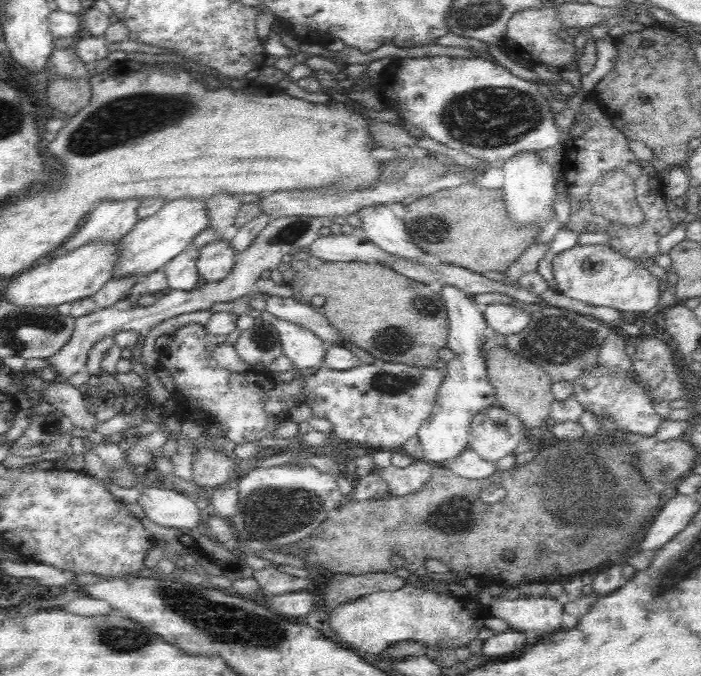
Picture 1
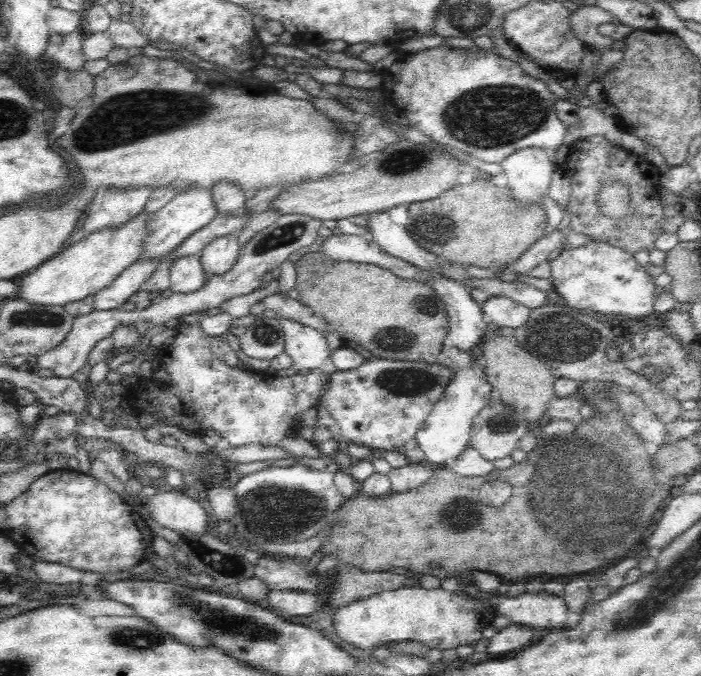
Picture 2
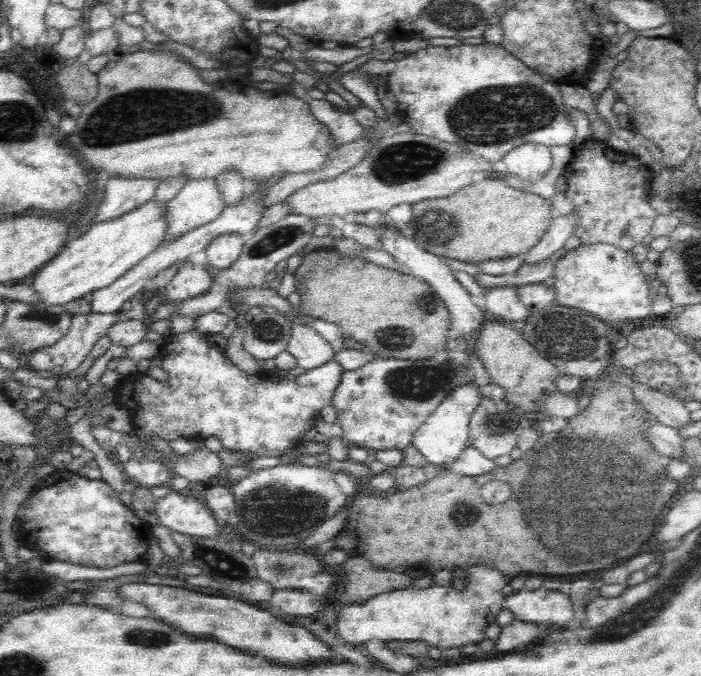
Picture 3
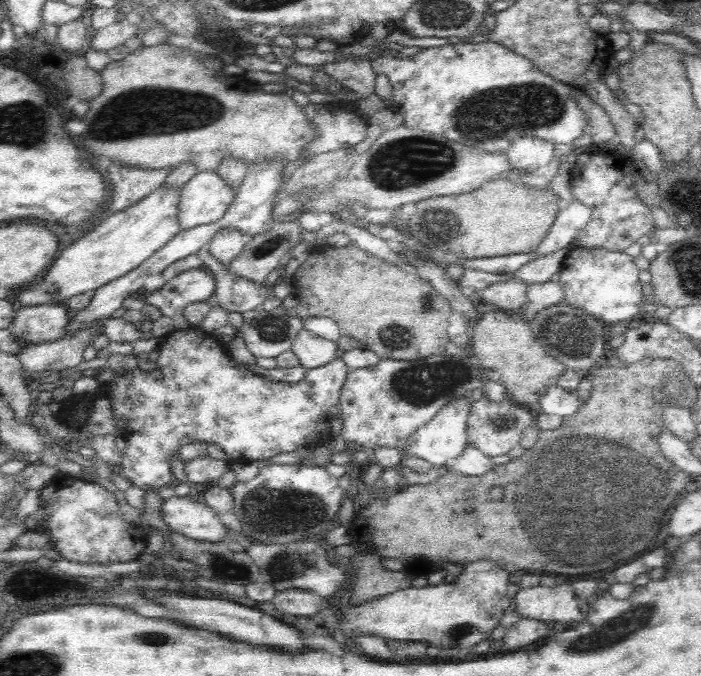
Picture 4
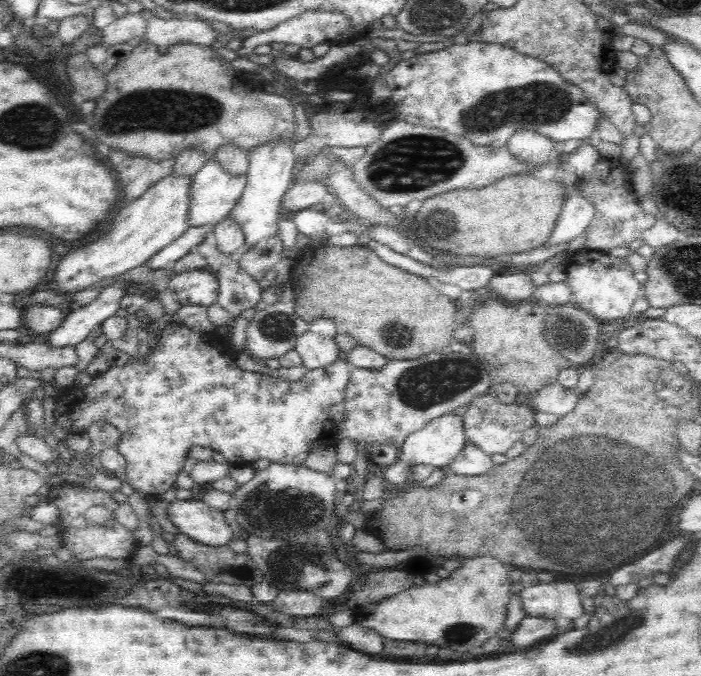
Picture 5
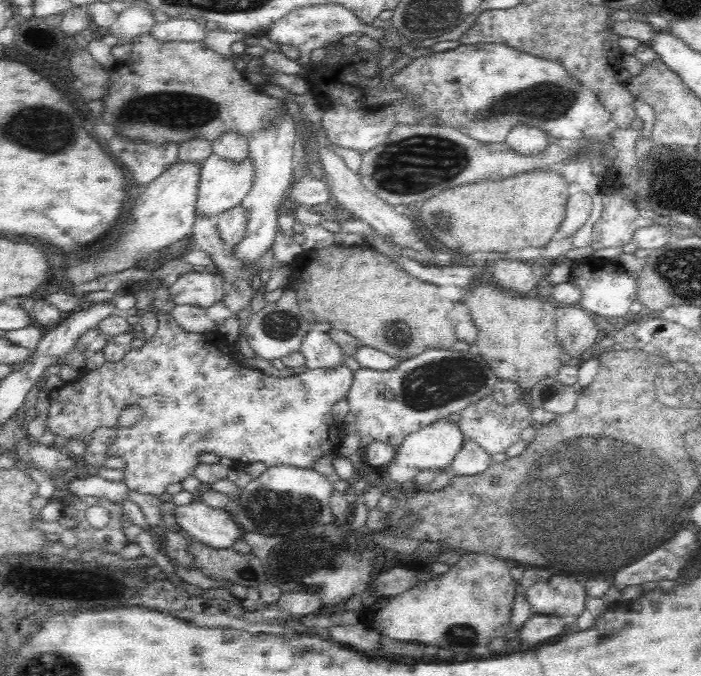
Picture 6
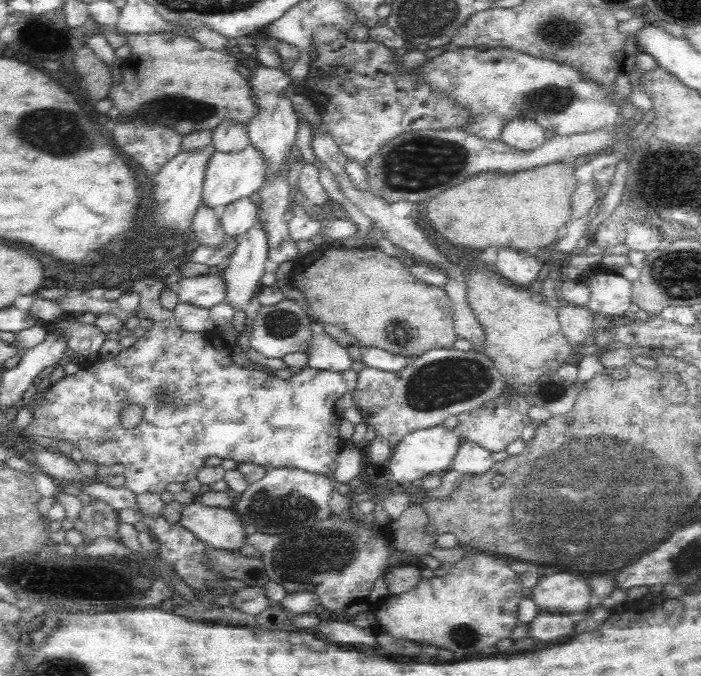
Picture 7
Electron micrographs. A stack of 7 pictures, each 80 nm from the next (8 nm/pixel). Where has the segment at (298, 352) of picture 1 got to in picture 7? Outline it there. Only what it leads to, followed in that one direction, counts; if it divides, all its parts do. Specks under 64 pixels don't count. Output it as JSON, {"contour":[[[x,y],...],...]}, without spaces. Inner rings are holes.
{"contour":[[[324,330],[320,333],[312,332],[312,338],[308,340],[305,354],[309,368],[340,372],[351,369],[352,361],[348,352],[327,335]]]}

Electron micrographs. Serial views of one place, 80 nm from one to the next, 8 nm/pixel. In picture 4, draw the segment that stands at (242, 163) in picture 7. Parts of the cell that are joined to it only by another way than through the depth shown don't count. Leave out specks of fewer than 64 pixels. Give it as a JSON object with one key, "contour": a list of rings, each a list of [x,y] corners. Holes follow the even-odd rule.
{"contour":[[[216,171],[196,173],[179,190],[179,232],[223,218],[234,197]]]}

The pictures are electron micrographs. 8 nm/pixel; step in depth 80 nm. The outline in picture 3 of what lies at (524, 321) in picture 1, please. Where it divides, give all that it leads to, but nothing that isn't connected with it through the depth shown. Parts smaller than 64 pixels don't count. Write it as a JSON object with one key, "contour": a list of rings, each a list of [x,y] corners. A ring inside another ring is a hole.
{"contour":[[[496,288],[485,294],[485,312],[503,323],[525,321],[531,312],[522,304],[513,288]]]}

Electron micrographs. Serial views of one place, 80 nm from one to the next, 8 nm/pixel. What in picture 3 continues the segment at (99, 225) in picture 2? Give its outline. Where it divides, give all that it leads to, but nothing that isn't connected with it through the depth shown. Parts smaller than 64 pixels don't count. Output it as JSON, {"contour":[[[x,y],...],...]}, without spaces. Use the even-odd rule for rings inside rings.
{"contour":[[[110,177],[104,190],[104,197],[96,210],[94,224],[122,218],[124,214],[150,202],[158,186],[156,179],[118,179]]]}

